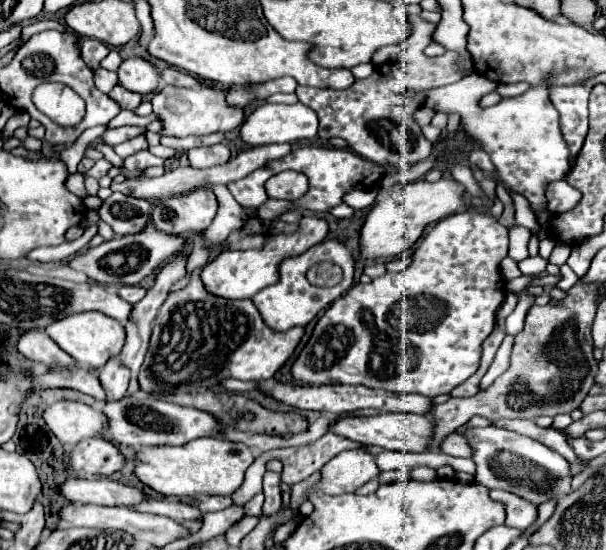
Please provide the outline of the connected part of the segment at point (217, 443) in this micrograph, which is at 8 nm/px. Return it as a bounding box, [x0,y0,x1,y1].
[135,438,253,498]

